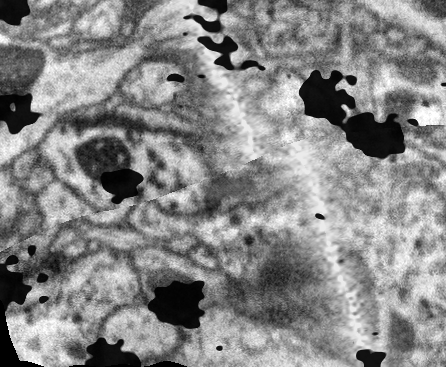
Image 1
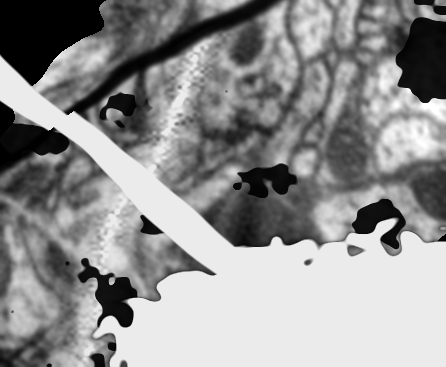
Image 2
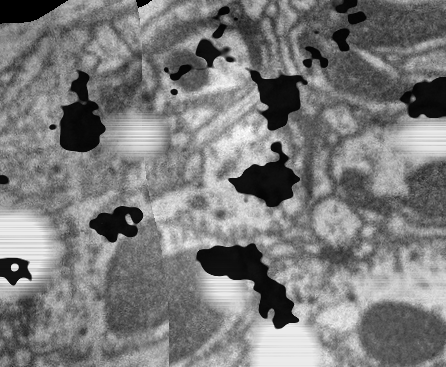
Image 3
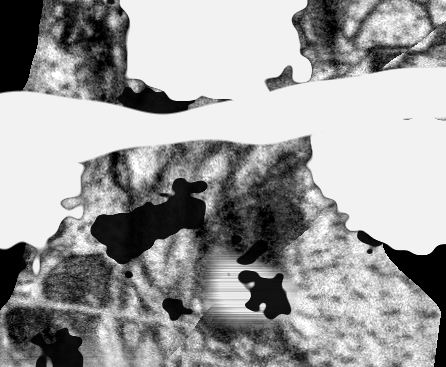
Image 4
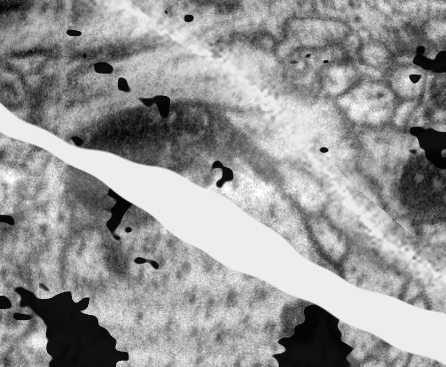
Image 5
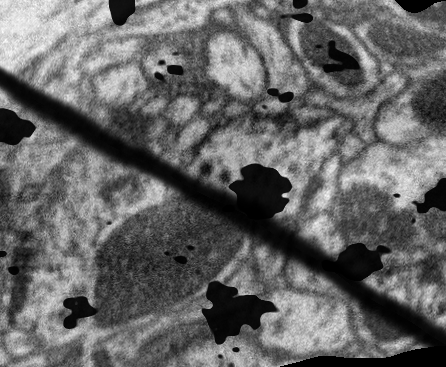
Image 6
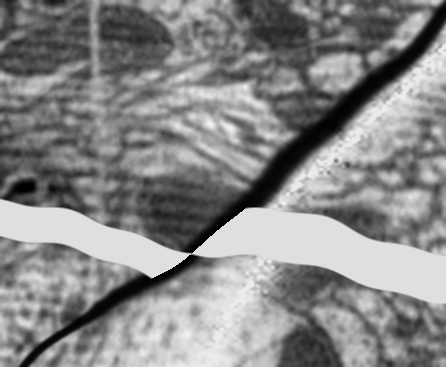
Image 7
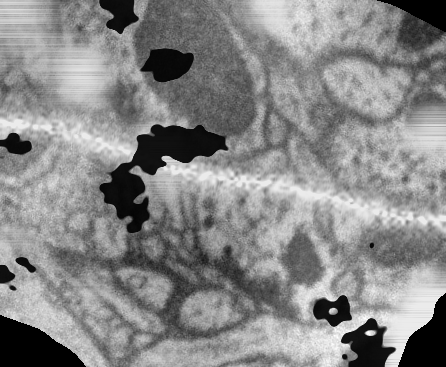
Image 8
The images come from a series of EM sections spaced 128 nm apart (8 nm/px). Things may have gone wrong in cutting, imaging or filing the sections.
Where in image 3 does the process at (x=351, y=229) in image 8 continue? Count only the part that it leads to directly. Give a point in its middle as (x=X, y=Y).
(x=334, y=222)

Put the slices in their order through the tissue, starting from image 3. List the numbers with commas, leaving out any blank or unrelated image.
3, 6, 8, 1, 2, 7, 4, 5

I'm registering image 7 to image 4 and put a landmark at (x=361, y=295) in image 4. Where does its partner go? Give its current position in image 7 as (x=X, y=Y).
(x=152, y=345)

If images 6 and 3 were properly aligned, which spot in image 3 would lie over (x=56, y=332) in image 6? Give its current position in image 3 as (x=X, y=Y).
(x=66, y=350)

